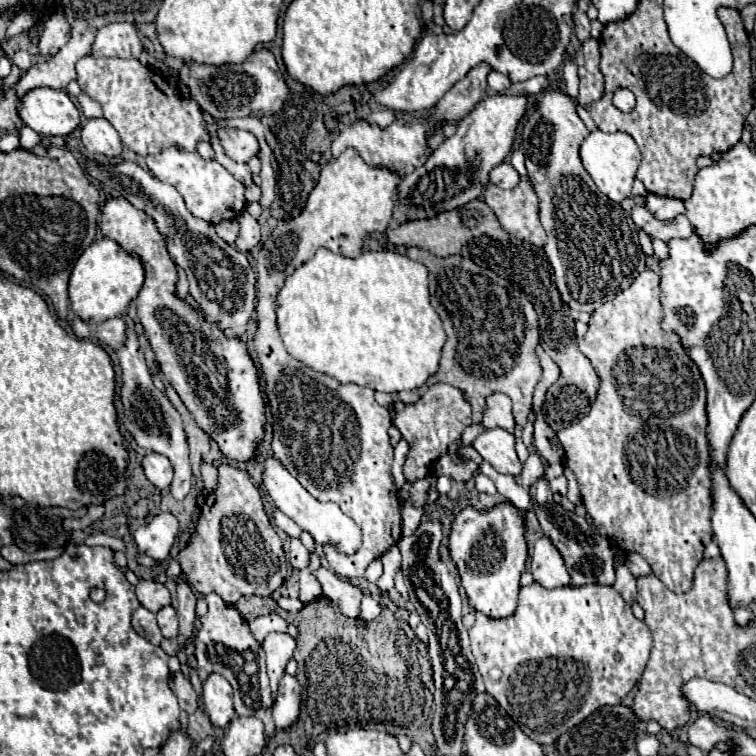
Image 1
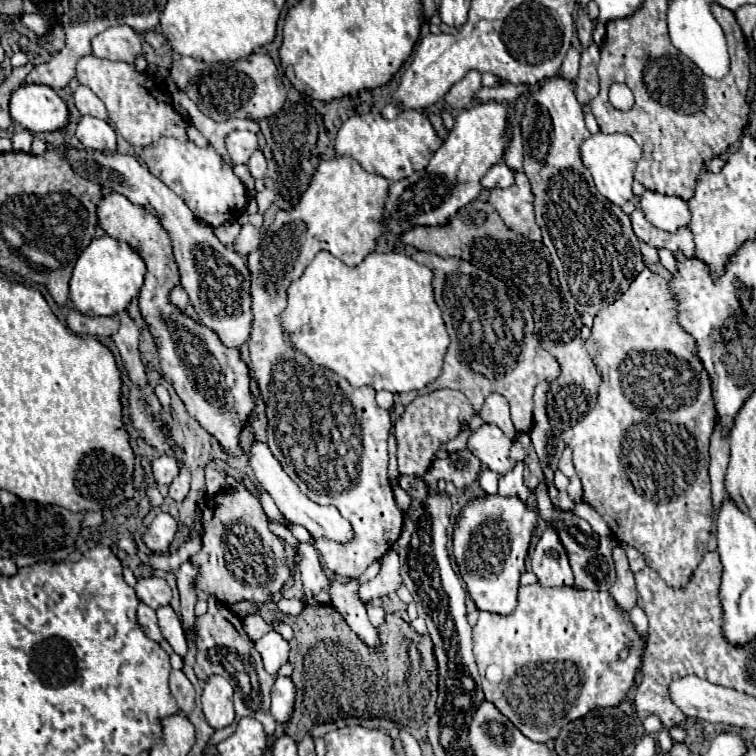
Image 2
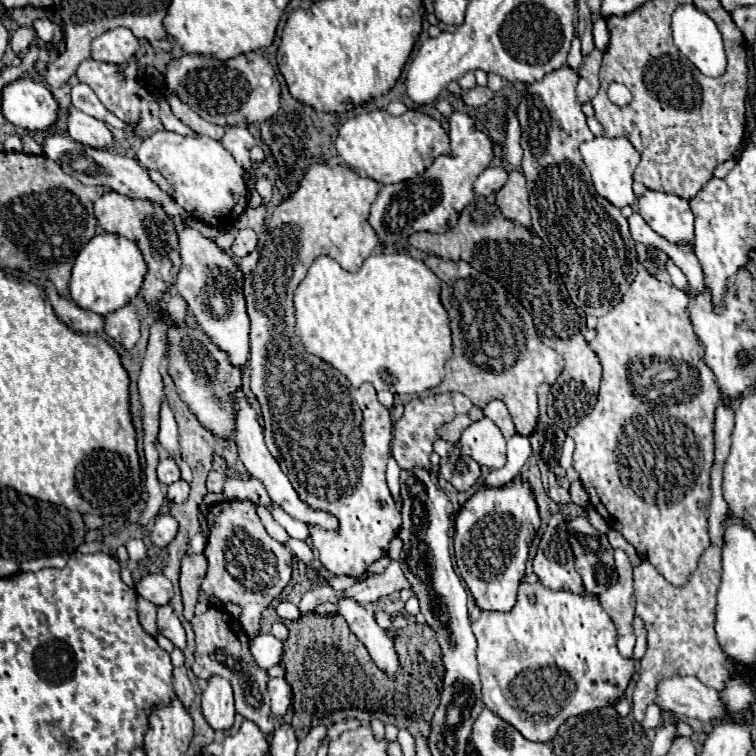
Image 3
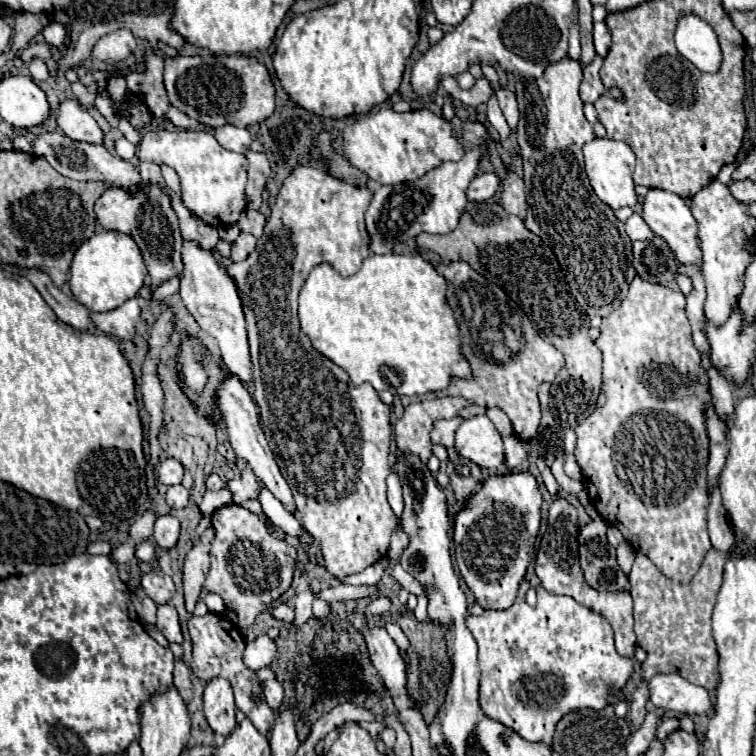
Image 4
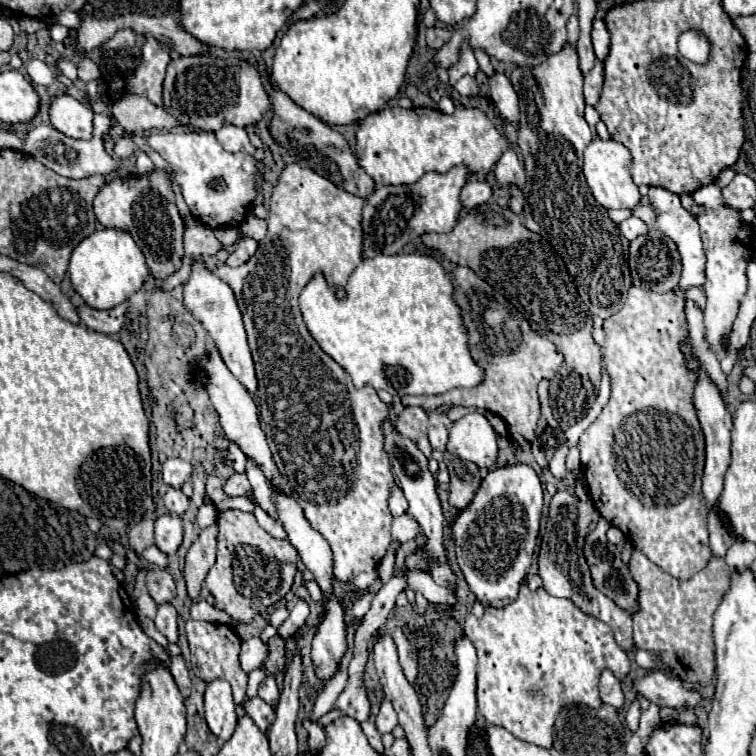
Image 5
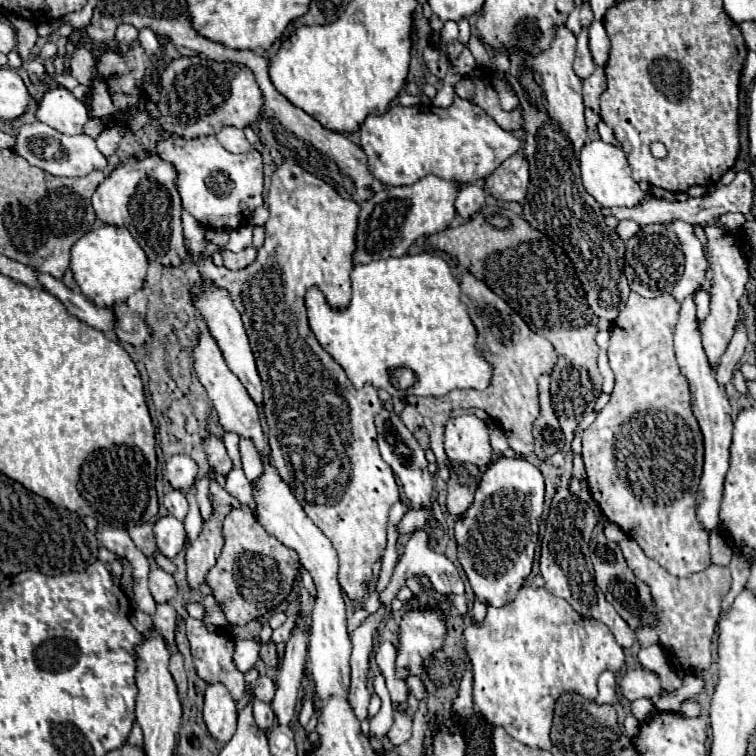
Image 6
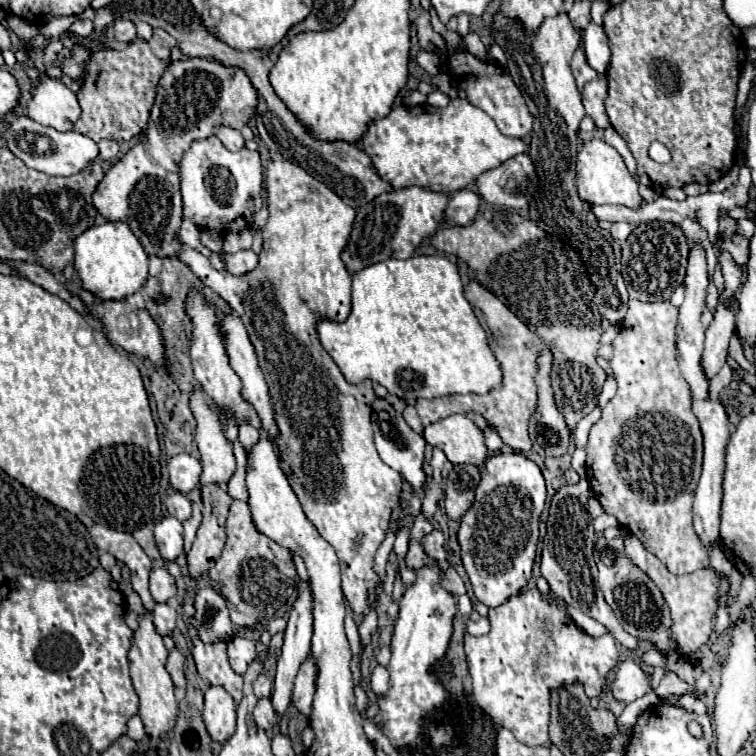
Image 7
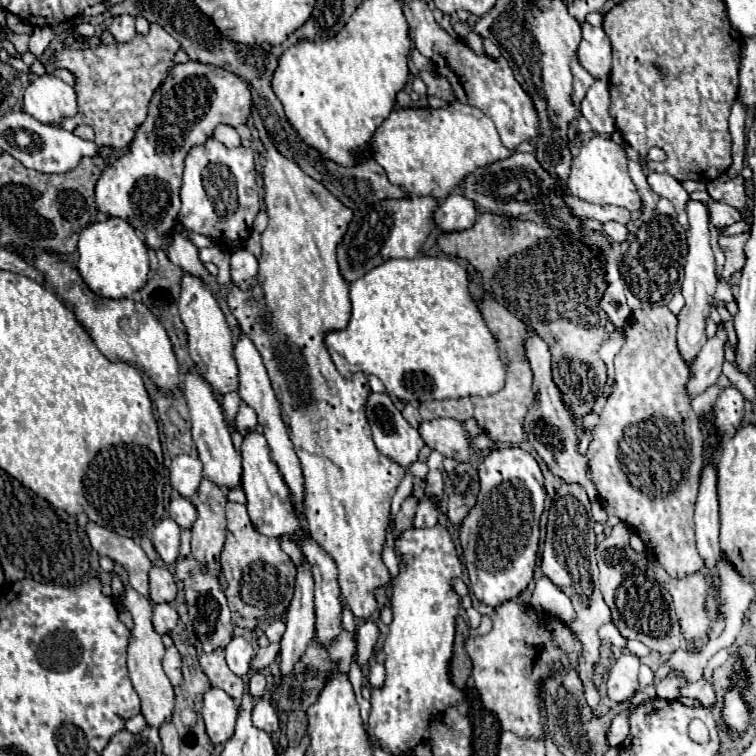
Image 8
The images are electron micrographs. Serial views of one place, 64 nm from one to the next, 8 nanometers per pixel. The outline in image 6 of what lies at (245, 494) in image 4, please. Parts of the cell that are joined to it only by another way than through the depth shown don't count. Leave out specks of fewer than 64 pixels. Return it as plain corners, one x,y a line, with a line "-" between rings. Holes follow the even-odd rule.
224,434
224,446
228,450
228,456
234,462
234,468
242,468
242,460
240,460
240,450
238,450
238,436
236,434

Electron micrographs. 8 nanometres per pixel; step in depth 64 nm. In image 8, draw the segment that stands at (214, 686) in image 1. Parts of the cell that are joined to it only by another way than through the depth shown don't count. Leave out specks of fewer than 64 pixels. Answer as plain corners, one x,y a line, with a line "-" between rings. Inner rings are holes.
210,688
204,694
202,718
206,724
206,732
214,744
224,744
234,734
238,708
234,700
220,688

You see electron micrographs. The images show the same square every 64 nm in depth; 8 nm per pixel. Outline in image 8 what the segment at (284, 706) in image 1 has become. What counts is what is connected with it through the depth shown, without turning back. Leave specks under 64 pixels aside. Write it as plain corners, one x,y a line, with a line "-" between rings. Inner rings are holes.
256,672
256,674
250,676
248,690
252,692
254,698
262,698
262,696
266,696
266,692
268,692
268,682
266,682
266,678
264,678
262,672

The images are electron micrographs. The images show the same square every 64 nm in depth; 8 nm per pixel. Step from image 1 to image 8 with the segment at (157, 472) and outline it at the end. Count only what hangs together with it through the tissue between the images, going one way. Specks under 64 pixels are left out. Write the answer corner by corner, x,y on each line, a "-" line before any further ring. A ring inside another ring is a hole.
182,454
172,460
170,482
172,488
176,488
182,496
190,498
192,494
196,494
200,480
202,480
202,462
198,458

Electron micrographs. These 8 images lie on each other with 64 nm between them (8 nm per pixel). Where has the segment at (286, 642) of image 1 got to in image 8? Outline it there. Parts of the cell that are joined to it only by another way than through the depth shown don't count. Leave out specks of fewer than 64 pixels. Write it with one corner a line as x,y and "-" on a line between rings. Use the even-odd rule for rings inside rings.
232,638
230,644
224,650
226,650
228,668
236,676
246,676
248,670
250,670
250,660
254,656
252,644
248,640
244,640
244,638

